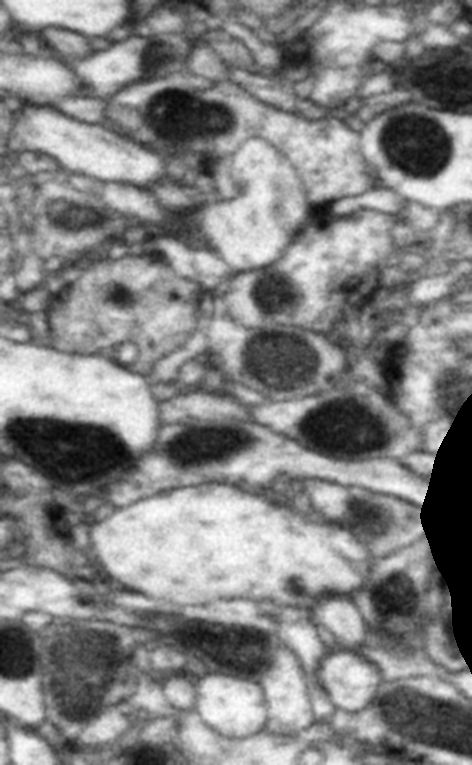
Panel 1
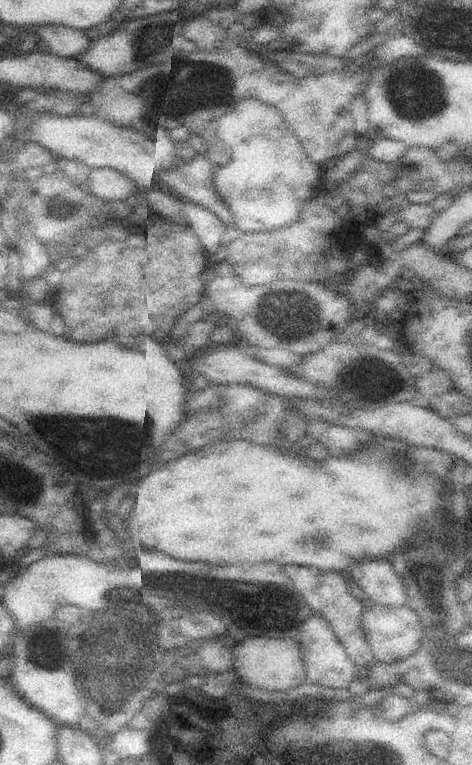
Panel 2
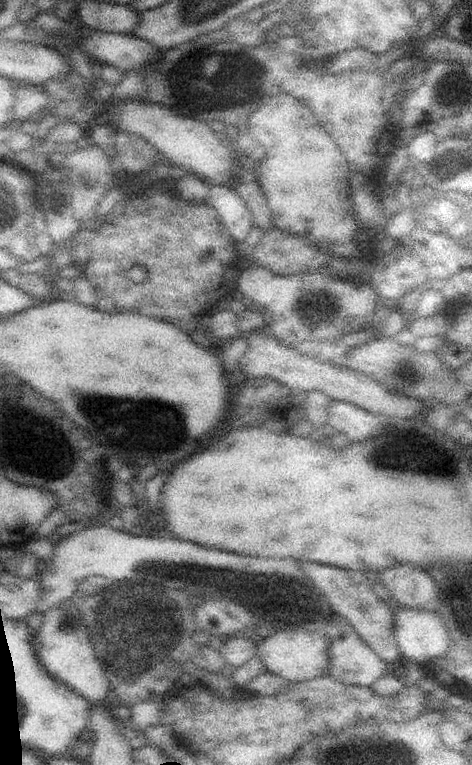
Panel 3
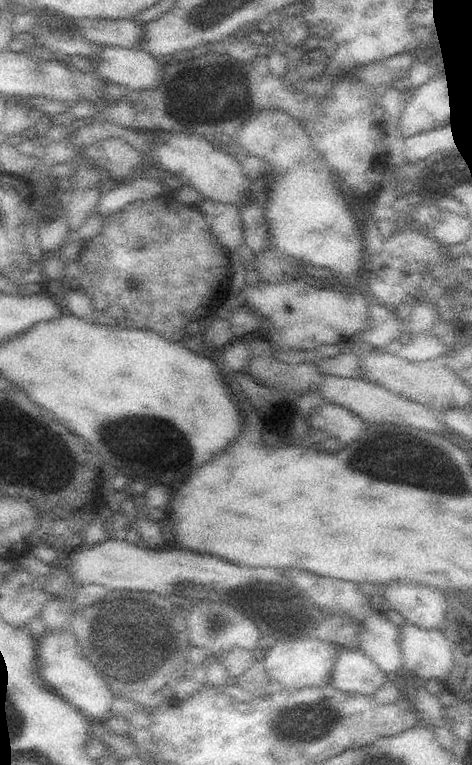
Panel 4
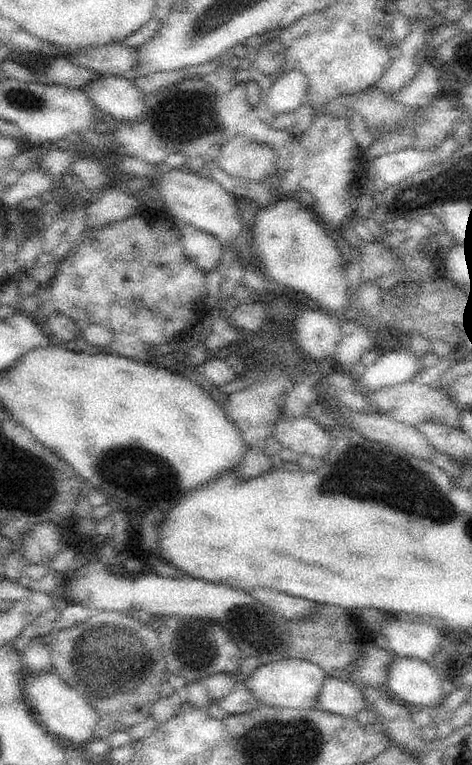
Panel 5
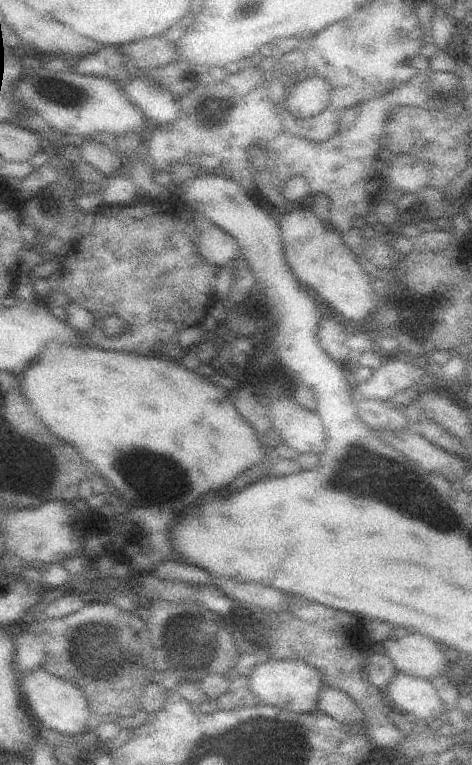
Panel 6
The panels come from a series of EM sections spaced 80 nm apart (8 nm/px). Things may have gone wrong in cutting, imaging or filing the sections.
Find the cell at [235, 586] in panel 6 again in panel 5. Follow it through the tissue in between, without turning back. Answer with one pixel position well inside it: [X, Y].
[291, 607]

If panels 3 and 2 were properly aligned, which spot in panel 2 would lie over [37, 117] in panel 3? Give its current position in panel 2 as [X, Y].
[6, 147]

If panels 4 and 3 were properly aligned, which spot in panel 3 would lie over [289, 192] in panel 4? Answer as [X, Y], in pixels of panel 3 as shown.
[297, 182]

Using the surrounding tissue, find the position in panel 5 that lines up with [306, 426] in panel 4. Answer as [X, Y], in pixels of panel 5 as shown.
[284, 448]

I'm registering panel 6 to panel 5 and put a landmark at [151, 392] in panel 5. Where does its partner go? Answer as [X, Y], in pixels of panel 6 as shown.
[157, 386]

